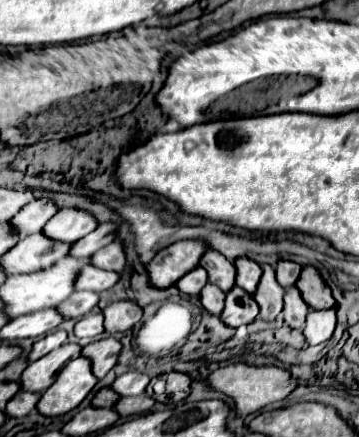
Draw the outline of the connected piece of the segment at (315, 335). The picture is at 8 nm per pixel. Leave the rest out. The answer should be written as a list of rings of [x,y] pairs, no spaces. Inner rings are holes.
[[[331,307],[327,311],[311,311],[307,315],[307,323],[305,323],[305,337],[307,337],[309,345],[317,345],[317,343],[331,339],[335,325],[337,325],[335,307]]]

